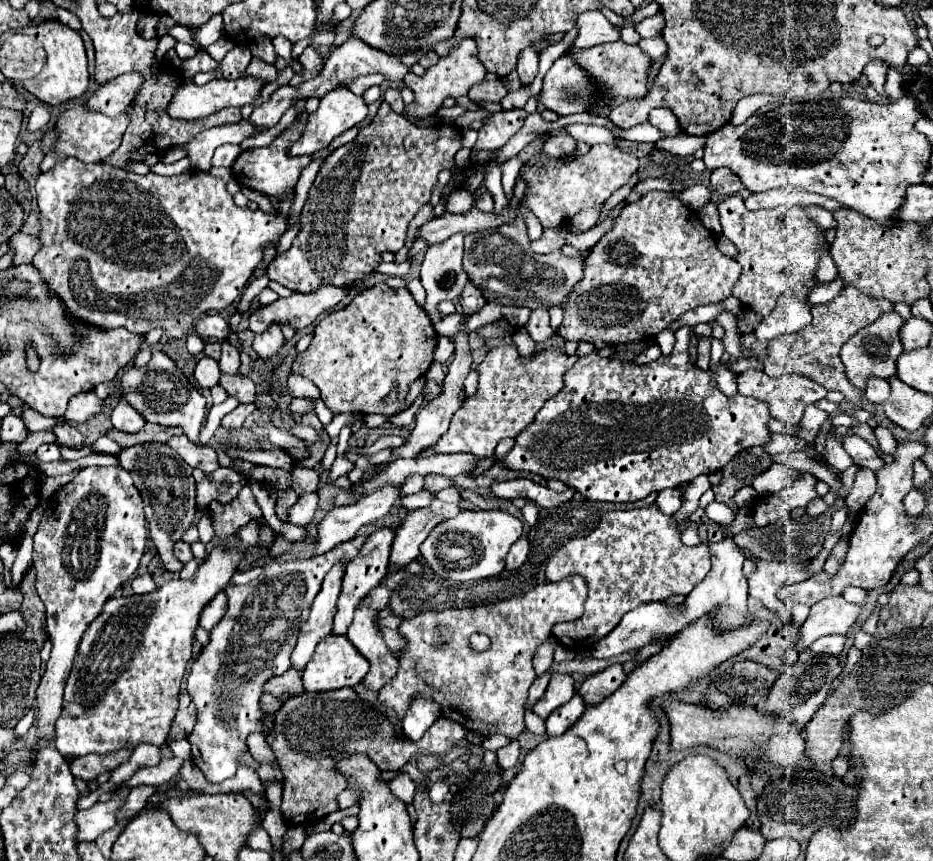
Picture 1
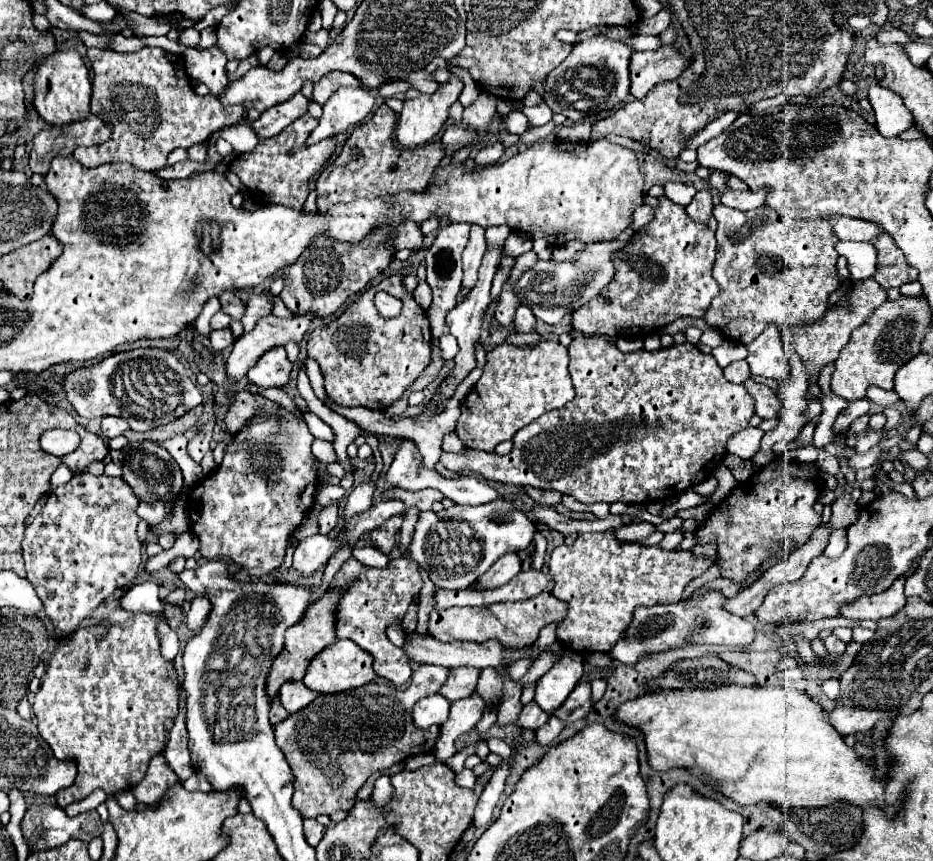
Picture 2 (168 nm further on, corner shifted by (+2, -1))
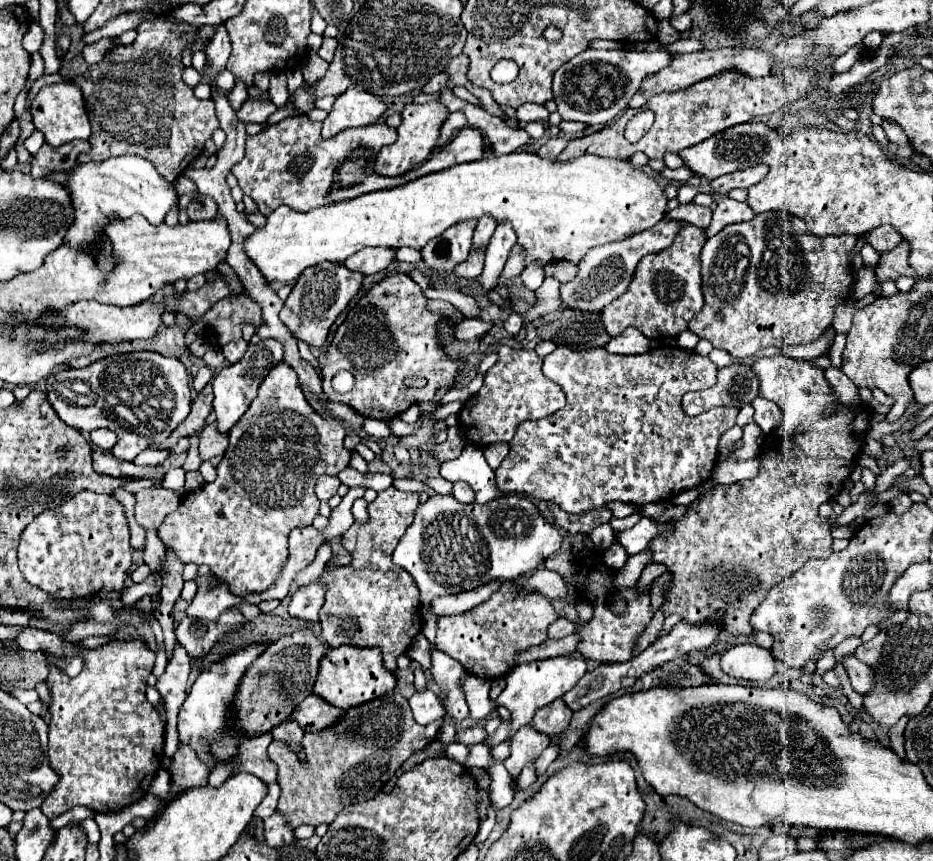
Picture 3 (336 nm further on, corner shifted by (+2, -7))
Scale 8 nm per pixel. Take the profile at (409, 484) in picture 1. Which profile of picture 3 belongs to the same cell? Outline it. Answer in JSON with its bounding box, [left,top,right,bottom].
[460,345,566,447]

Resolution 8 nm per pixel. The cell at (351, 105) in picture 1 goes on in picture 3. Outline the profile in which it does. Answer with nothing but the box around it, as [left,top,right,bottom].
[322,87,388,139]

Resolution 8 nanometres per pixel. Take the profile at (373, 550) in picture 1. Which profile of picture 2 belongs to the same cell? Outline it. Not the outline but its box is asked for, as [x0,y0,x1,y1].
[268,589,346,699]

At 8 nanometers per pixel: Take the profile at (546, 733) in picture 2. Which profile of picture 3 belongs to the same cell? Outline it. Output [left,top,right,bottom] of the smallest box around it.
[516,763,536,789]

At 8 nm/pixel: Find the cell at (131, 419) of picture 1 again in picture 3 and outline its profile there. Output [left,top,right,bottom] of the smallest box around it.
[90,429,118,451]

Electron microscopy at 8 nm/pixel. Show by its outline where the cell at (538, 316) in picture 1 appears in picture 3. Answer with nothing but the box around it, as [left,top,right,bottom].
[504,313,524,335]

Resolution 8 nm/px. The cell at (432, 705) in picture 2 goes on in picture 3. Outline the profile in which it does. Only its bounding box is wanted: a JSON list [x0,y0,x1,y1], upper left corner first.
[410,689,444,725]

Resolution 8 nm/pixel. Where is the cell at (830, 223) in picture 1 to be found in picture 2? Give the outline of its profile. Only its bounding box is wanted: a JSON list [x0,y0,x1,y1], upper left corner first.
[826,217,884,241]

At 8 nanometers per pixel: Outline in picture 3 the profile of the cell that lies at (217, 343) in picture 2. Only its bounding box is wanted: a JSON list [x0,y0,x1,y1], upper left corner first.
[222,339,246,363]

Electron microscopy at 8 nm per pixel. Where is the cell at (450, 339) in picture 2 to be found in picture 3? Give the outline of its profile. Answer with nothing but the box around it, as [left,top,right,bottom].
[455,318,492,341]

